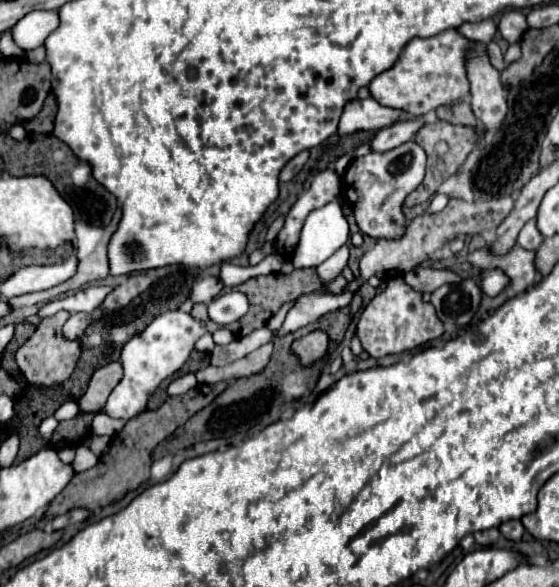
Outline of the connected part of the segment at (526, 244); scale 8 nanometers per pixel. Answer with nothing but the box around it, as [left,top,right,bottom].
[517,220,543,250]

